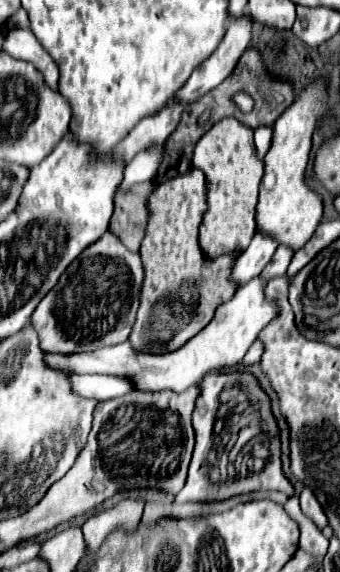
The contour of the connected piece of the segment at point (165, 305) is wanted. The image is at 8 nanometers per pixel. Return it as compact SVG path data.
M189 169L187 173L157 185L147 197L149 221L145 239L141 243L145 281L141 289L137 323L129 337L135 351L169 353L179 349L205 325L209 325L215 309L229 301L237 291L237 283L231 279L231 271L241 251L229 251L211 263L197 241L199 223L207 209L205 193L205 175L199 169Z

